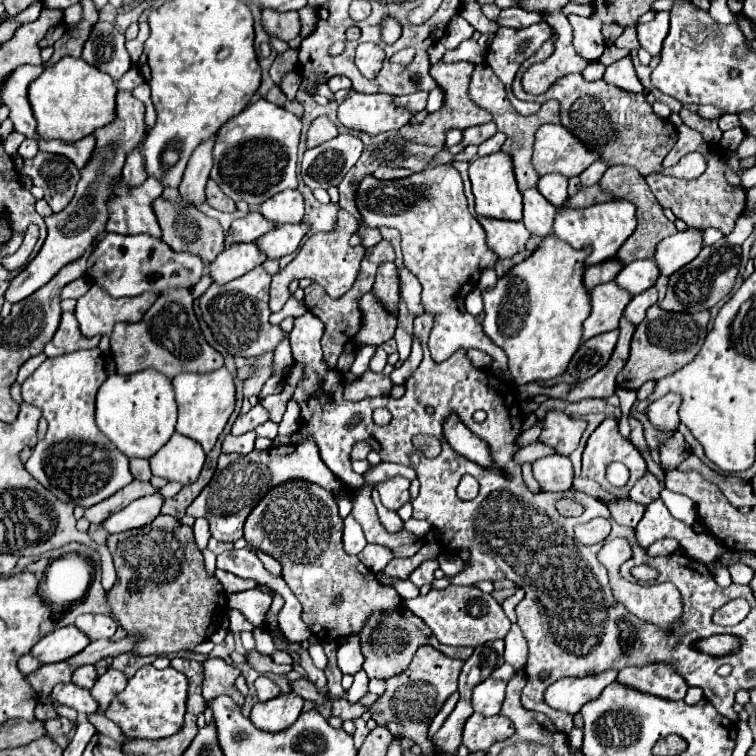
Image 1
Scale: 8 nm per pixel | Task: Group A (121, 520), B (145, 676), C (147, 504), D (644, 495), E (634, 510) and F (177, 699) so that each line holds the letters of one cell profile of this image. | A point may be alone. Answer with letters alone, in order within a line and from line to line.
A C
B F
D
E

